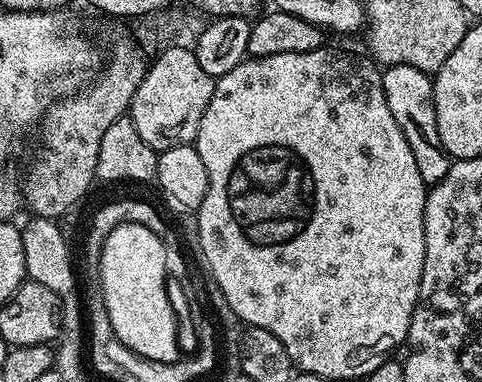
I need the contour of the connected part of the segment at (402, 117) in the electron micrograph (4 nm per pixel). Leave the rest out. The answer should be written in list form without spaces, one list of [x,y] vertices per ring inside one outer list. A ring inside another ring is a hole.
[[[390,64],[381,72],[381,81],[387,98],[387,110],[391,110],[395,122],[399,122],[399,130],[403,130],[407,146],[411,146],[411,154],[415,154],[415,163],[419,166],[423,182],[427,186],[439,183],[447,174],[451,157],[443,146],[443,138],[439,138],[439,122],[435,122],[433,76],[423,70],[415,70],[415,66]]]

